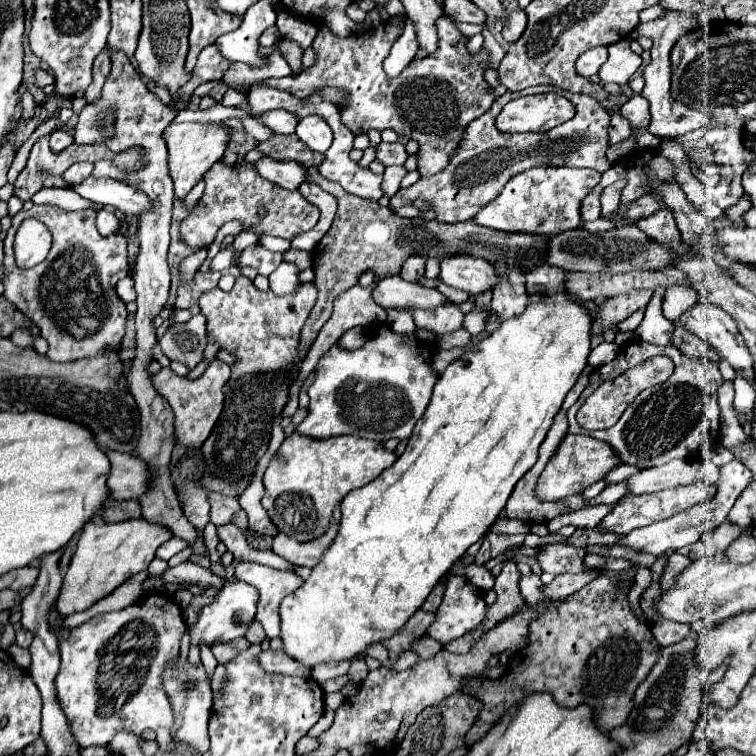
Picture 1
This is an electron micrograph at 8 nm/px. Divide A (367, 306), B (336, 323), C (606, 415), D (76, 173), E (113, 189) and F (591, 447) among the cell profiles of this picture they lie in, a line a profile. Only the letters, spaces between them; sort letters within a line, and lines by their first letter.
A B
C
D
E
F

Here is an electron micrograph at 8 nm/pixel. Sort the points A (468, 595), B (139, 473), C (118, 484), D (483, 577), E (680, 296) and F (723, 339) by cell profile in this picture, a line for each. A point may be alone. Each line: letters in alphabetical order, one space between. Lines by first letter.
A
B C
D
E
F

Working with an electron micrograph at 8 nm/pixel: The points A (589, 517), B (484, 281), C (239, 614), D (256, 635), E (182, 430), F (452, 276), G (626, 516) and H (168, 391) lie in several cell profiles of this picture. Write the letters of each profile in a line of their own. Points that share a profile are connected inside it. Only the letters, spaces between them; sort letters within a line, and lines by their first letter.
A
B F
C
D
E H
G

